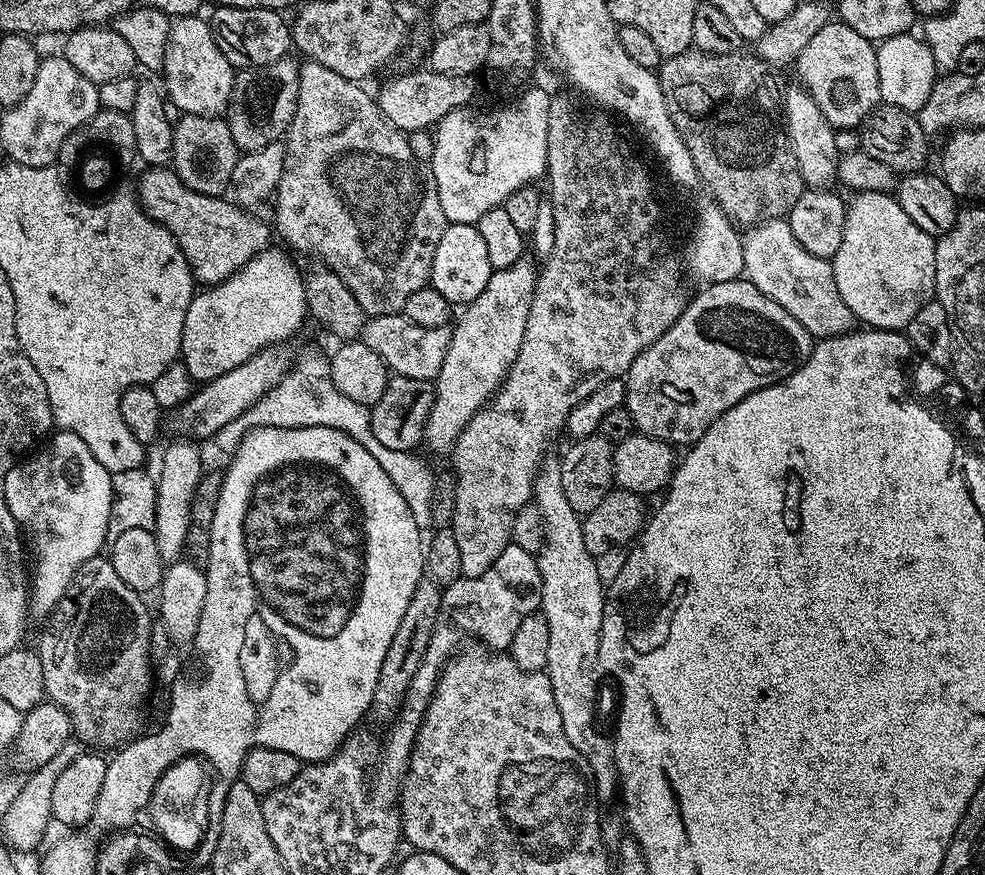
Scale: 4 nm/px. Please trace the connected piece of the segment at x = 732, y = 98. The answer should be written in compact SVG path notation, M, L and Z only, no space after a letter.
M689 50L667 57L658 75L670 118L690 150L690 158L694 158L699 183L708 187L712 195L709 197L733 224L755 226L765 220L787 217L794 202L806 191L806 185L802 174L798 174L798 158L794 158L788 129L782 119L782 84L776 81L777 73L759 56L744 55L743 51L710 54Z

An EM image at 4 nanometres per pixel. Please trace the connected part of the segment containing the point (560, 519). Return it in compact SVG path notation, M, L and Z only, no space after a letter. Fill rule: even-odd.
M545 455L541 460L532 500L544 524L544 541L536 554L542 577L539 611L546 622L549 639L544 672L554 691L554 702L559 708L567 741L587 763L588 760L592 763L590 772L594 777L594 788L599 799L604 801L612 795L615 797L618 792L612 740L606 738L595 724L598 684L602 681L598 642L606 591L604 581L598 570L597 559L589 554L582 542L582 520L563 493L560 461L555 455Z

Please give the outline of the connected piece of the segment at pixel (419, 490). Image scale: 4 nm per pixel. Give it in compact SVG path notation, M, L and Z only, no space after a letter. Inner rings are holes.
M312 352L309 356L304 356L300 361L293 363L289 367L285 376L280 379L276 388L271 390L261 398L249 412L244 412L234 422L230 422L214 438L214 444L220 448L225 448L228 454L235 453L240 447L240 441L244 439L246 433L254 428L305 428L306 426L326 426L334 430L342 430L354 442L366 446L370 454L374 454L378 466L394 482L398 494L406 498L406 506L410 506L410 514L414 522L421 530L428 530L433 527L432 518L432 498L434 487L432 488L432 474L424 468L422 461L412 452L402 450L390 450L378 442L378 438L372 429L372 413L369 405L359 404L346 398L334 386L334 378L330 378L329 357L319 356Z

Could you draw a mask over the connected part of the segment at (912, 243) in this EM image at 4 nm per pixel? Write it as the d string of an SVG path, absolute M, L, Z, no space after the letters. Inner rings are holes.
M852 210L849 211L848 217L844 219L842 246L838 246L838 254L831 259L832 277L838 286L838 294L842 298L842 302L846 302L846 306L850 306L850 310L861 325L869 328L885 328L887 332L895 332L907 329L908 323L914 318L914 314L918 314L918 310L922 310L922 306L926 306L934 299L936 295L935 261L936 240L930 234L926 234L926 230L918 230L918 226L914 226L914 222L904 212L899 210L893 210L893 212L855 212L855 210Z

